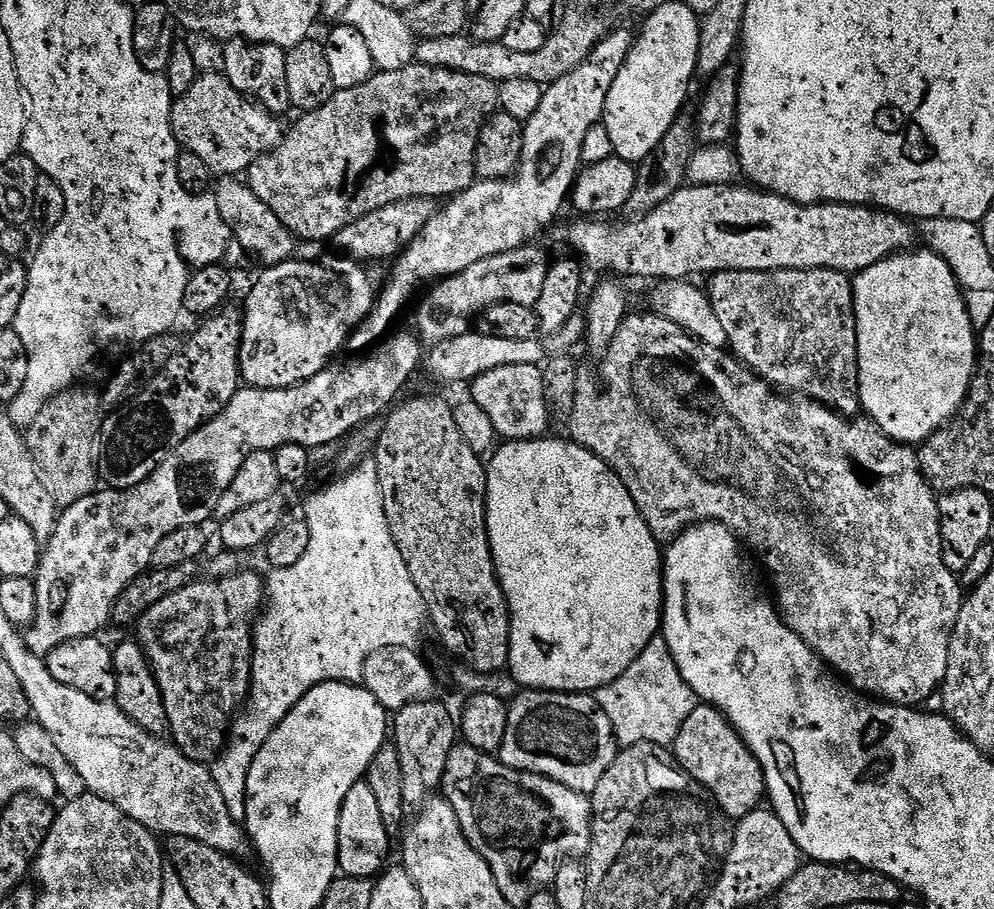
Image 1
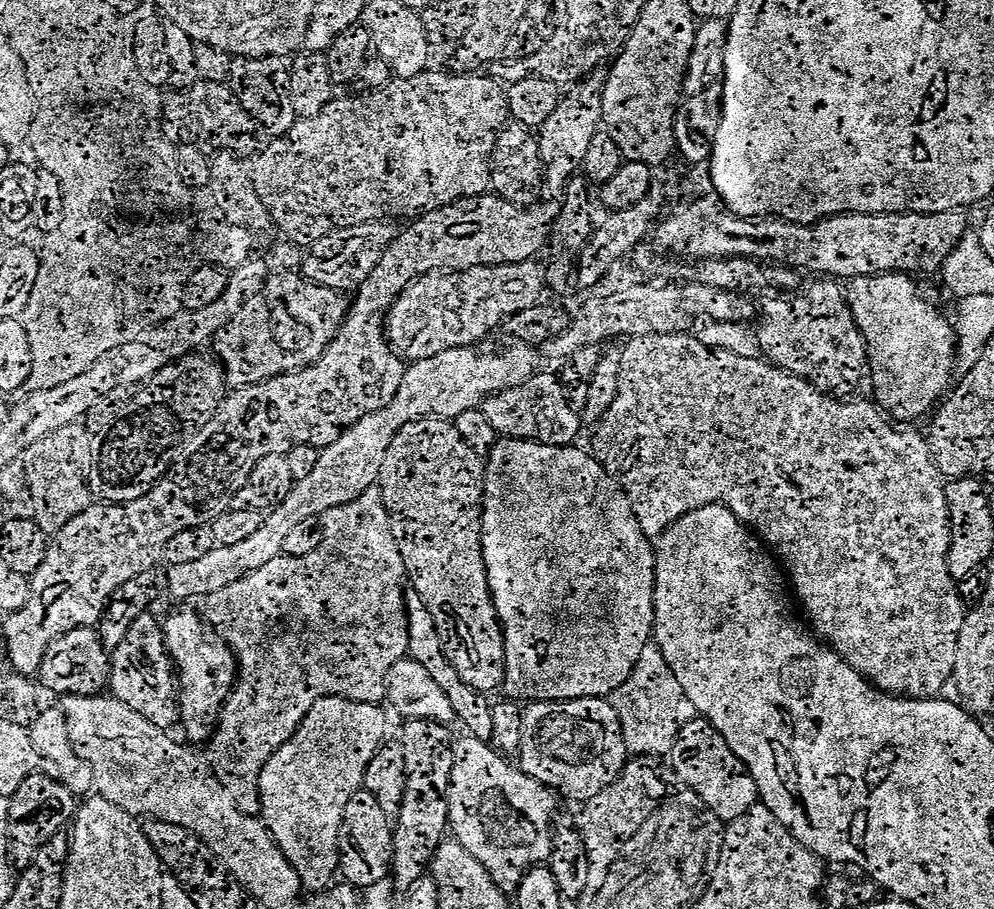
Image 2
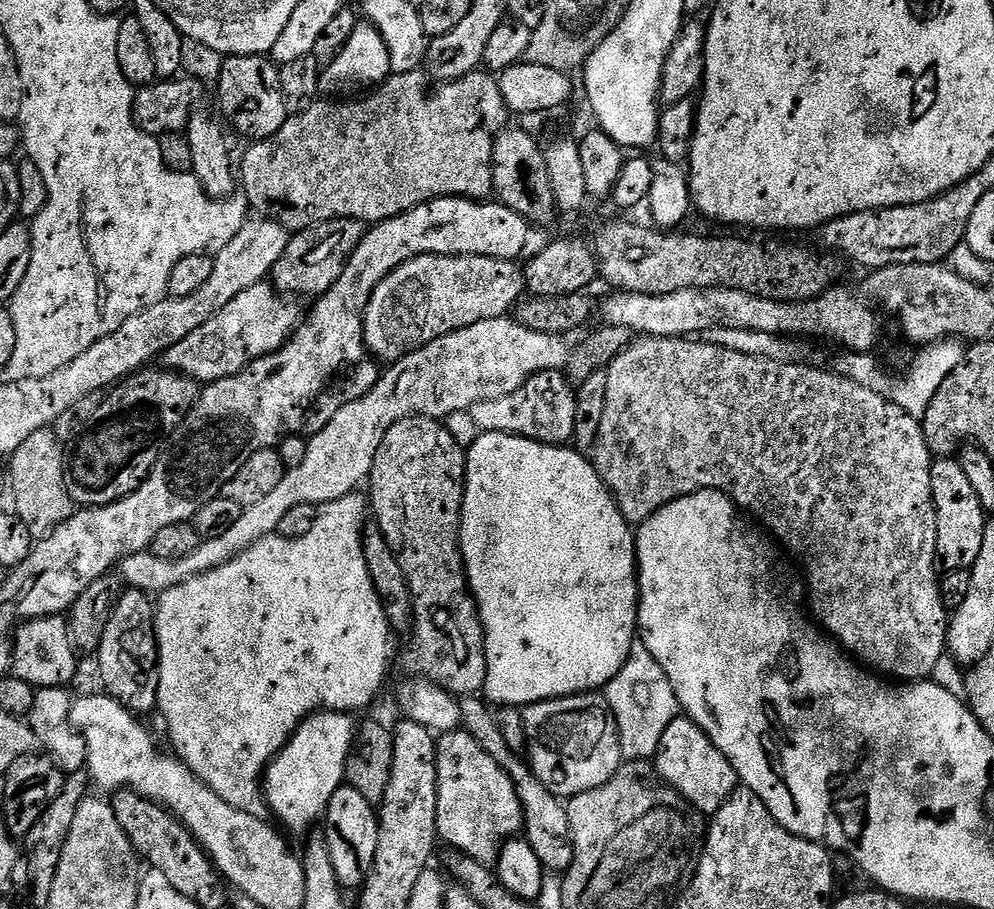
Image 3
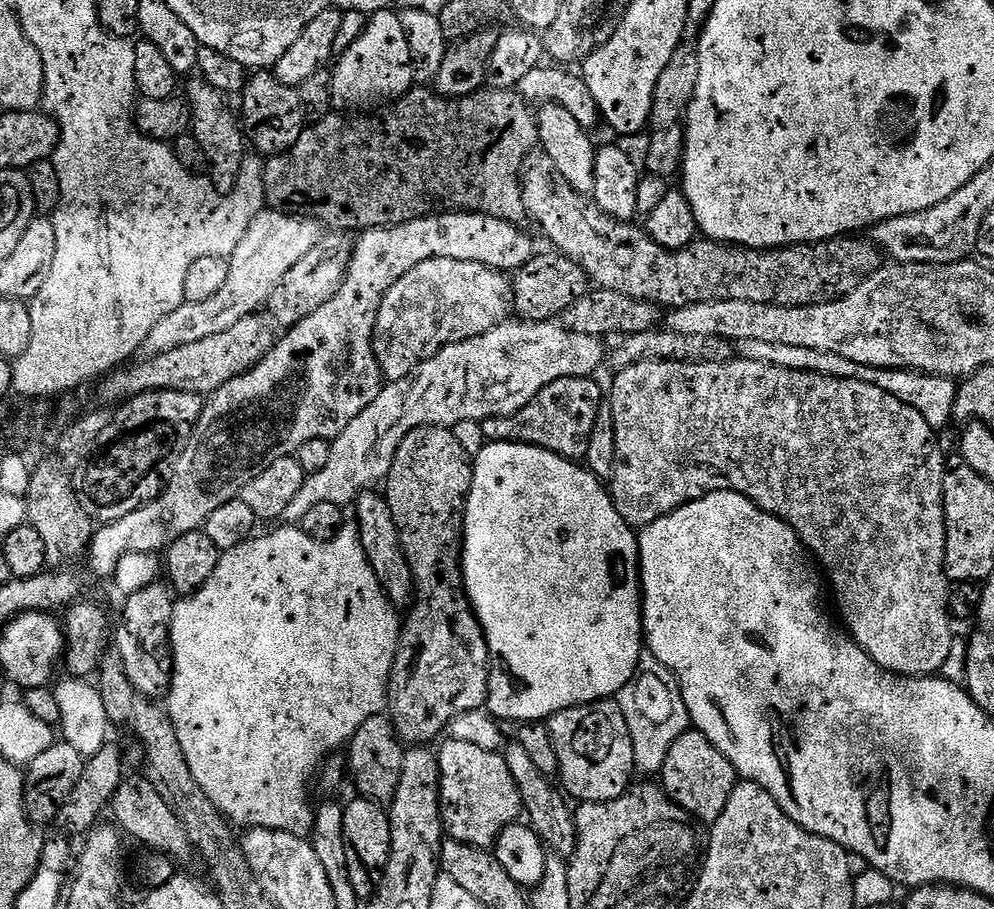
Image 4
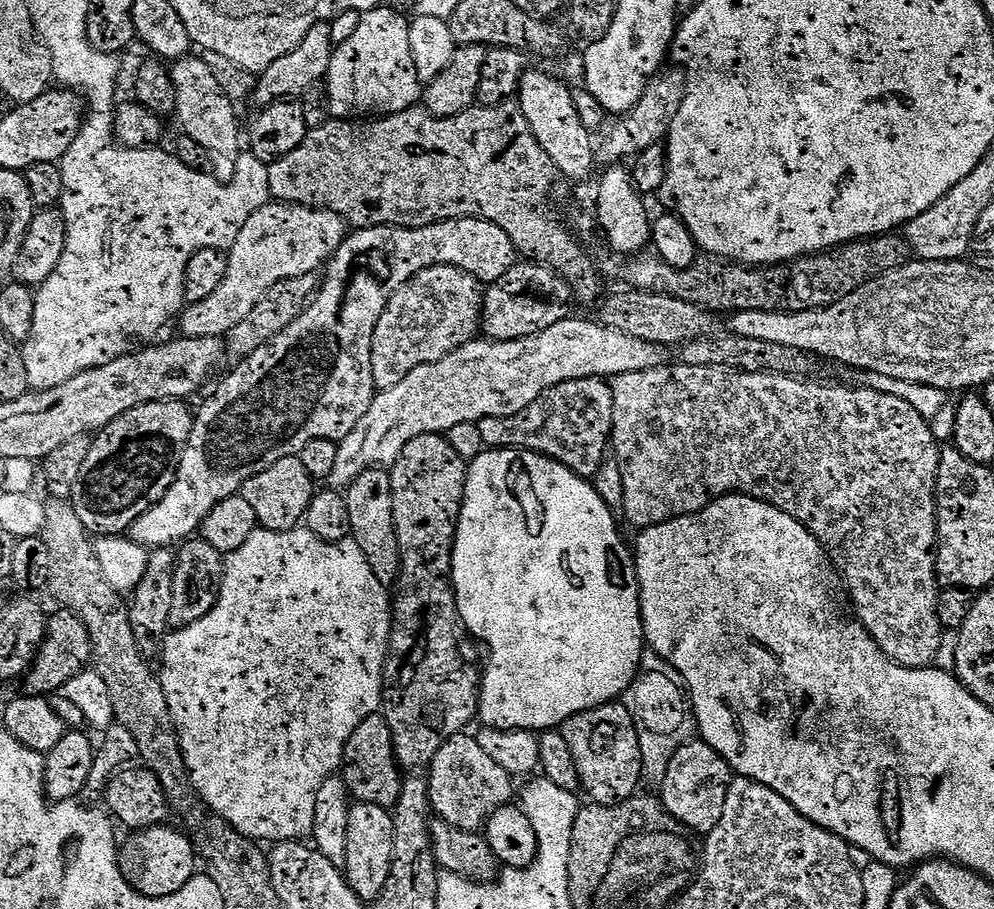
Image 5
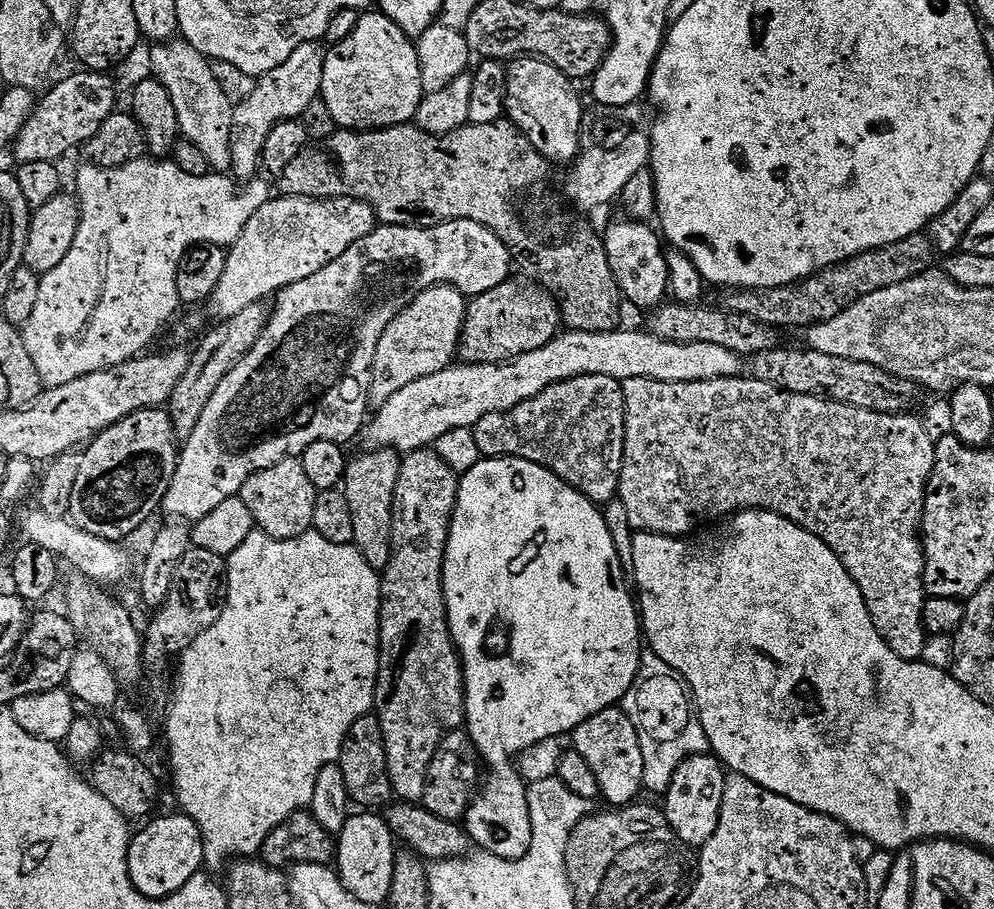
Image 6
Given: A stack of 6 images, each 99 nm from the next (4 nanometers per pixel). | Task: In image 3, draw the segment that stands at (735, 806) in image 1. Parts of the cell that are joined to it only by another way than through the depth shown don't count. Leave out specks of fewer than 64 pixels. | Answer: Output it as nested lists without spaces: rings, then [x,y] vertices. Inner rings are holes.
[[[687,718],[676,720],[668,727],[664,743],[655,757],[655,764],[660,771],[659,779],[668,787],[676,789],[698,811],[703,812],[705,817],[712,818],[717,812],[725,811],[737,795],[738,777],[734,766],[724,757],[722,750],[714,746],[712,739]]]

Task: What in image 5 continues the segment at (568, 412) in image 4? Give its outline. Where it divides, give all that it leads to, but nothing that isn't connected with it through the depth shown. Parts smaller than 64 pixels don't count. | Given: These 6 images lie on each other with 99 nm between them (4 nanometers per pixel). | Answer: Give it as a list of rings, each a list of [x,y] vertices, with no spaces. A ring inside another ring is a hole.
[[[595,376],[562,382],[558,386],[548,388],[526,410],[518,410],[518,414],[509,416],[491,416],[476,424],[476,436],[488,450],[497,448],[517,448],[520,452],[536,452],[556,460],[560,456],[560,448],[578,448],[578,444],[586,442],[610,442],[612,435],[612,385],[607,379]]]

